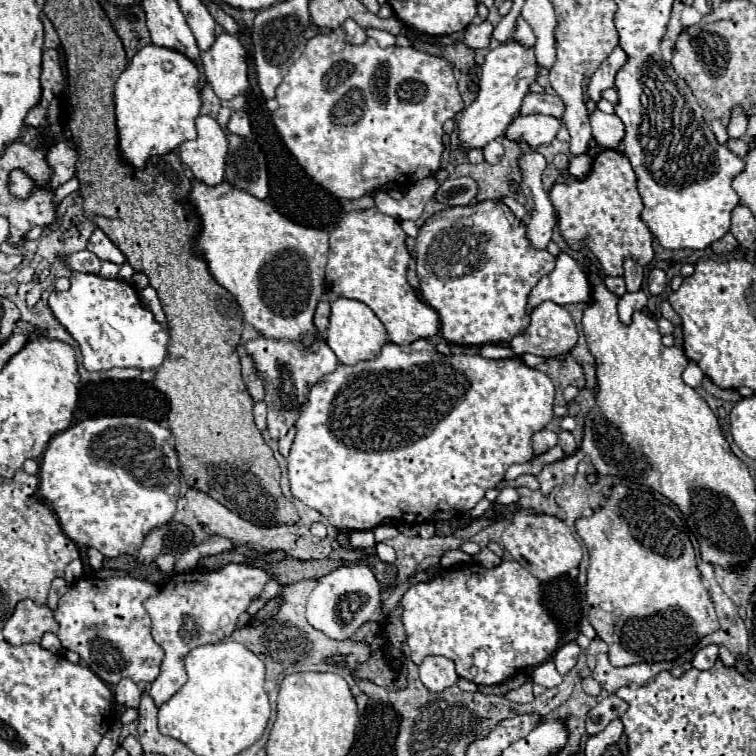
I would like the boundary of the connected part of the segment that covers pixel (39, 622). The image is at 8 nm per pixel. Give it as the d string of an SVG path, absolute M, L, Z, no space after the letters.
M23 600L3 626L3 636L9 644L21 646L27 642L39 642L45 632L57 632L57 628L59 624L47 606L37 606L31 600Z

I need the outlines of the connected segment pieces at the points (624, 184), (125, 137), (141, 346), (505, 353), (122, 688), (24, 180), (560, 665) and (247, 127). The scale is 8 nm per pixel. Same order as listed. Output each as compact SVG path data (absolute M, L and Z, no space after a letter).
M601 152L585 180L567 178L569 184L555 184L549 192L553 206L559 212L559 230L571 248L591 248L607 276L623 276L623 260L635 258L649 264L653 258L651 232L641 222L643 202L635 188L635 172L629 160L615 152Z
M147 44L141 48L115 82L115 114L119 150L125 162L143 168L153 154L167 154L185 140L195 140L195 118L201 110L201 74L183 52Z
M73 274L69 290L51 292L49 306L55 318L77 340L89 372L103 372L115 366L157 370L167 354L167 328L157 324L153 314L143 308L137 288L129 282L97 274Z
M487 344L487 346L481 348L481 356L485 356L485 358L495 358L495 360L505 360L505 358L513 356L513 354L509 354L509 352L511 352L509 346L499 346L499 344Z
M129 678L119 680L119 684L113 688L115 700L127 708L137 708L139 706L139 686L131 682Z
M19 170L11 172L11 182L9 182L9 186L11 186L11 192L13 192L15 196L19 196L19 198L27 198L29 192L31 192L31 188L33 188L29 176L25 176L25 174L19 172Z
M575 642L563 644L563 646L555 652L555 656L553 656L553 662L555 662L555 666L557 666L557 672L565 676L565 674L577 664L579 652L581 652L581 650L579 650L579 646L577 646Z
M233 112L231 120L229 120L229 132L237 134L237 136L249 136L251 134L251 122L249 116L245 112Z

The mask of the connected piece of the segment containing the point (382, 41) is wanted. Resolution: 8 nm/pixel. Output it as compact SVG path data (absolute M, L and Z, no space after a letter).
M369 28L369 30L367 30L367 34L369 34L371 38L375 38L375 40L377 40L377 44L379 44L381 48L389 48L389 46L393 46L393 44L395 44L395 36L393 36L391 32L377 30L377 28Z

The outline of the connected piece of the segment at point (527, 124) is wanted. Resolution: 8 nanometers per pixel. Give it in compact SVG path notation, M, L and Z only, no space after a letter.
M529 114L529 116L517 116L515 122L507 126L503 136L513 142L527 142L531 148L539 148L551 144L559 128L561 120L553 116Z

